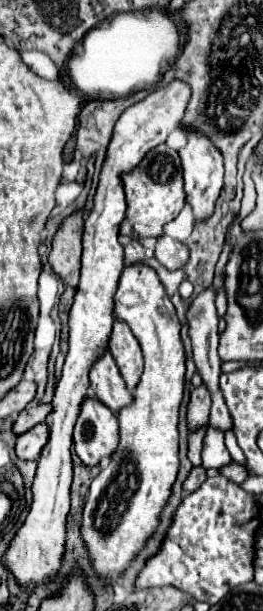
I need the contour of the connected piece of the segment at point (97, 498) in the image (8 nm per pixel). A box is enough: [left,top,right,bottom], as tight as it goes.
[83,262,185,582]

